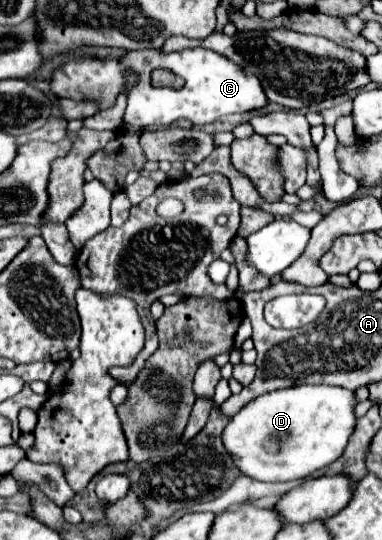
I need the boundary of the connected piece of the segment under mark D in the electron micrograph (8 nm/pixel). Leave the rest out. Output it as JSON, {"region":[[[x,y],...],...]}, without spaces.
{"region":[[[300,384],[296,388],[274,390],[254,398],[236,416],[232,416],[230,424],[224,428],[222,440],[242,474],[262,482],[300,480],[312,476],[316,470],[332,464],[342,456],[348,438],[352,434],[352,428],[356,428],[354,408],[356,408],[356,392],[340,386]]]}

